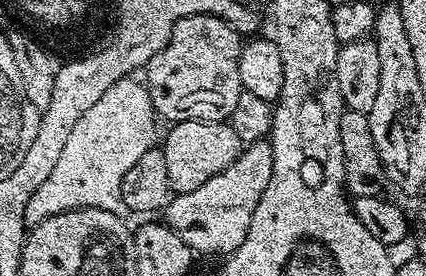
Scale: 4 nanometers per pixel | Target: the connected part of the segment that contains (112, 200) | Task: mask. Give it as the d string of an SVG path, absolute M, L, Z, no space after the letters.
M136 78L121 79L97 103L94 110L83 113L71 129L71 137L59 156L51 175L31 197L25 210L30 224L41 223L47 217L80 207L94 207L121 215L126 210L123 201L123 177L127 169L143 157L158 142L159 116L153 109L148 86L136 83Z

